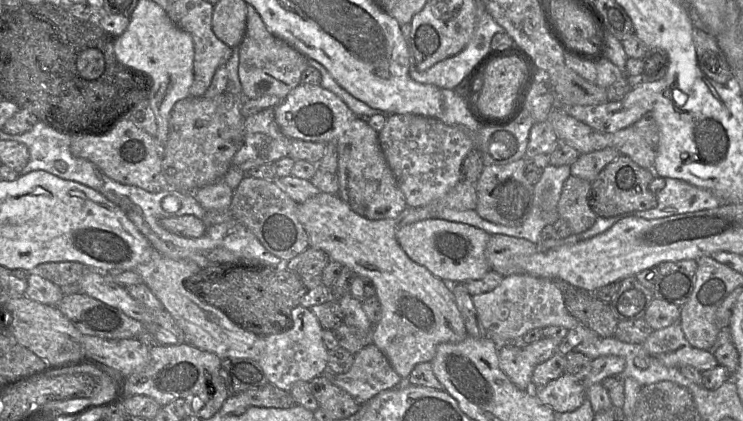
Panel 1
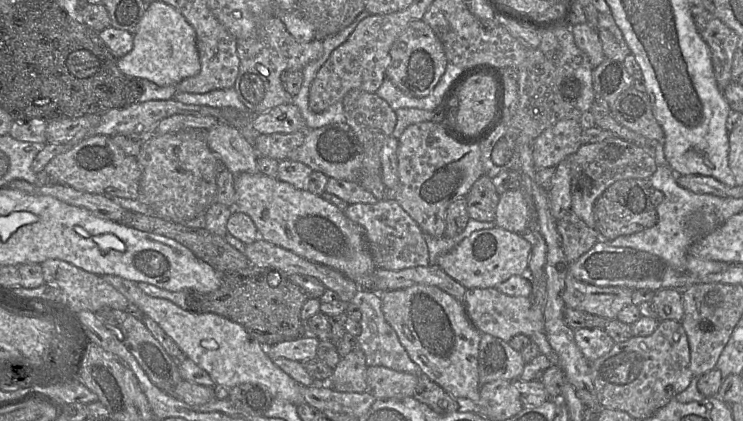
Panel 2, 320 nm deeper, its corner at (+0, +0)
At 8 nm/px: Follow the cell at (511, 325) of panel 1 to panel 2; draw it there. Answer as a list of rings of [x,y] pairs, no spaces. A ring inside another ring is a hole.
[[[474,288],[466,290],[463,306],[481,334],[489,334],[506,342],[518,334],[530,337],[544,331],[544,311],[534,306],[530,297],[508,296],[497,288]]]

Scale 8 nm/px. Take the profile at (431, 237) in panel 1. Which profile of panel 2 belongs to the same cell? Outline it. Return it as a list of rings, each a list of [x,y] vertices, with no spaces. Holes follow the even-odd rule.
[[[494,227],[473,232],[451,251],[440,256],[436,265],[466,289],[496,288],[498,284],[505,282],[511,276],[527,274],[531,251],[532,245],[520,234]]]

